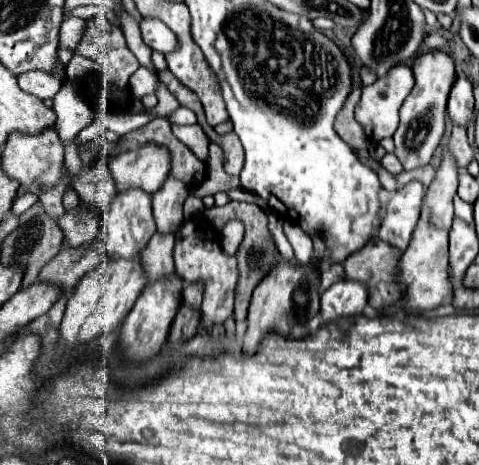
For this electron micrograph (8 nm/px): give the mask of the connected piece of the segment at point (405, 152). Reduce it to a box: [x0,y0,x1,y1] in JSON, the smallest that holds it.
[394,51,456,171]

